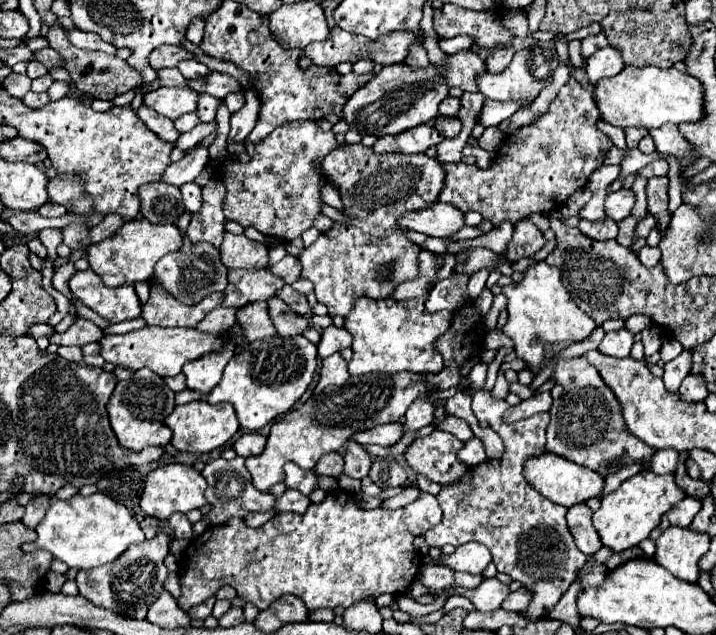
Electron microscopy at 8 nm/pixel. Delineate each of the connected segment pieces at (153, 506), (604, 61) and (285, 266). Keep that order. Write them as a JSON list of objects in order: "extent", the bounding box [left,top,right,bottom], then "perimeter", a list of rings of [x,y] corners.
[{"extent":[140,463,206,521],"perimeter":[[[172,463],[172,465],[164,465],[154,469],[148,477],[146,477],[146,485],[144,485],[144,493],[140,497],[140,507],[146,515],[152,515],[160,521],[166,521],[172,513],[180,511],[180,513],[188,513],[192,509],[200,509],[206,505],[206,479],[192,467],[192,465],[182,465],[182,463]]]},{"extent":[586,47,624,87],"perimeter":[[[604,47],[596,51],[588,61],[586,61],[586,73],[592,83],[592,87],[598,85],[598,81],[608,79],[618,75],[624,69],[624,63],[620,61],[620,53],[612,47]]]},{"extent":[272,255,300,285],"perimeter":[[[286,255],[280,263],[276,263],[276,265],[272,265],[272,273],[274,275],[278,275],[278,277],[282,277],[288,285],[290,283],[294,283],[298,277],[300,277],[300,261],[296,259],[296,257],[292,257],[292,255]]]}]

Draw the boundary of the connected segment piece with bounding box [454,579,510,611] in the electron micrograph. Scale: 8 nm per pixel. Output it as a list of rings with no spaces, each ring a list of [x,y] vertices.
[[[484,579],[484,581],[482,581],[478,587],[474,587],[474,589],[456,587],[454,593],[468,597],[478,611],[496,611],[496,609],[502,605],[504,597],[508,597],[510,589],[508,589],[508,585],[500,583],[498,579]]]

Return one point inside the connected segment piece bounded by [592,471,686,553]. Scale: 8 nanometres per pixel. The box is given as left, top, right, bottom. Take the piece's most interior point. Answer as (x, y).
(627, 516)

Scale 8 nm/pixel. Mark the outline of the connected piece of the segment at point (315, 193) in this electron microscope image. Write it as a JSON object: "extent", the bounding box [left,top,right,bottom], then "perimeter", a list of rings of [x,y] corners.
{"extent":[218,121,338,241],"perimeter":[[[286,121],[278,129],[274,129],[264,141],[256,145],[256,153],[250,159],[250,163],[234,163],[234,165],[220,165],[218,177],[226,185],[226,197],[224,197],[224,215],[226,219],[232,219],[240,223],[242,227],[254,227],[264,235],[276,237],[280,241],[292,241],[300,237],[306,229],[312,227],[314,217],[320,213],[320,175],[314,171],[314,161],[322,161],[324,155],[332,149],[336,149],[338,143],[334,139],[332,131],[322,131],[316,121]]]}

